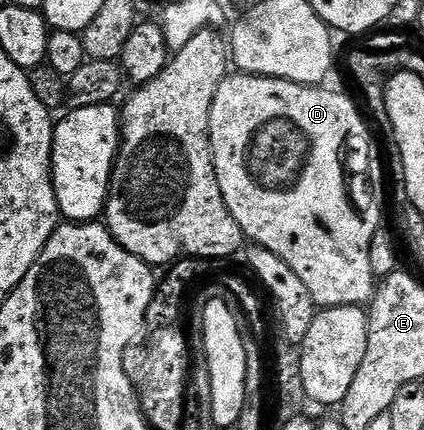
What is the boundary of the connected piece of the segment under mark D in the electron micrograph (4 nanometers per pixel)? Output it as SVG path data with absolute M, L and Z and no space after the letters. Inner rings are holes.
M234 72L226 75L223 83L219 83L219 91L215 91L215 99L211 103L211 119L209 120L209 142L215 163L215 175L219 179L219 187L223 191L223 199L229 208L229 214L239 223L242 234L252 244L261 245L267 251L279 255L299 279L311 291L313 304L321 309L334 309L344 305L368 306L375 292L375 278L371 271L371 239L375 239L377 230L382 228L381 193L377 190L377 181L381 177L381 161L373 150L373 141L369 138L369 129L361 118L362 110L345 93L336 93L333 89L315 85L300 85L294 81L284 81L274 77L256 77L250 73ZM358 165L361 174L352 177L349 169Z

